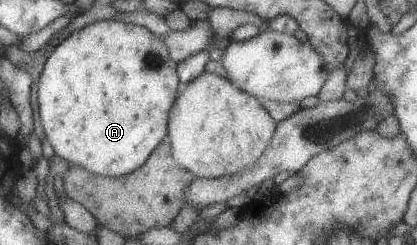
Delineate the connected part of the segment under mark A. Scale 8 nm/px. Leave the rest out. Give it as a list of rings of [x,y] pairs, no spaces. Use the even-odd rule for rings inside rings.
[[[103,19],[74,31],[50,52],[40,74],[42,77],[40,98],[38,98],[40,100],[40,112],[42,112],[44,126],[46,126],[46,136],[52,142],[52,146],[56,148],[56,154],[62,156],[64,160],[68,160],[71,165],[82,166],[86,170],[110,178],[126,176],[126,174],[138,170],[140,166],[144,166],[152,152],[160,144],[166,142],[166,138],[169,136],[170,113],[183,89],[176,68],[178,68],[178,64],[172,58],[164,37],[150,32],[148,28],[117,20]]]

